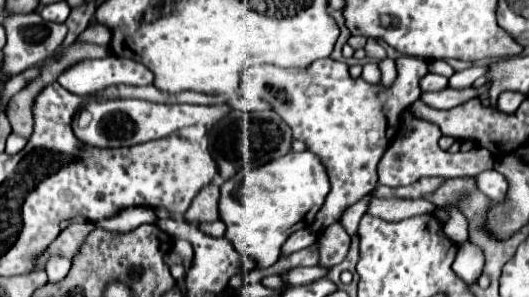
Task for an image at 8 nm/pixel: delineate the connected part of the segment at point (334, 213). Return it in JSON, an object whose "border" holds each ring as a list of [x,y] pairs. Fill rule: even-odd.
{"border":[[[320,58],[312,62],[306,68],[278,68],[278,66],[252,66],[244,72],[244,84],[248,84],[264,102],[272,104],[274,112],[284,118],[284,122],[292,128],[292,134],[296,140],[302,140],[314,154],[318,154],[328,170],[332,190],[322,206],[322,210],[316,214],[316,220],[312,224],[312,230],[324,230],[326,226],[340,220],[342,212],[362,200],[366,194],[370,194],[376,184],[376,166],[388,144],[394,140],[400,128],[400,114],[404,108],[408,108],[412,102],[420,98],[420,80],[428,74],[428,64],[422,58],[398,58],[398,78],[392,88],[384,88],[382,84],[372,86],[364,82],[362,78],[352,78],[348,72],[346,62],[336,62],[332,58]]]}

